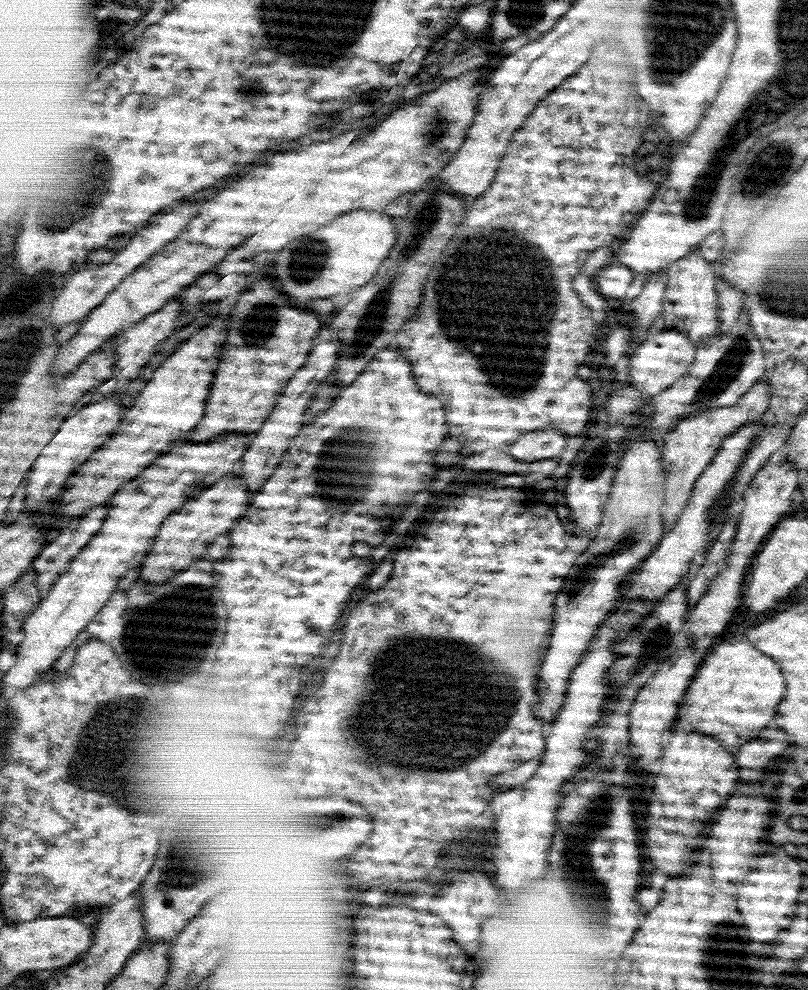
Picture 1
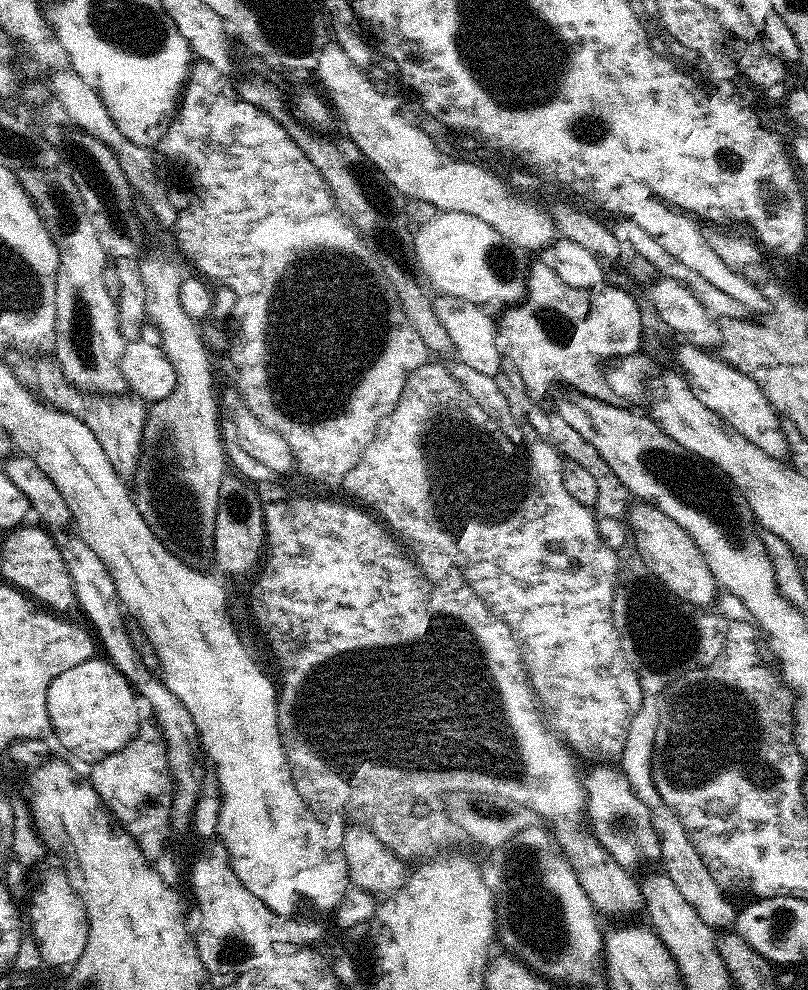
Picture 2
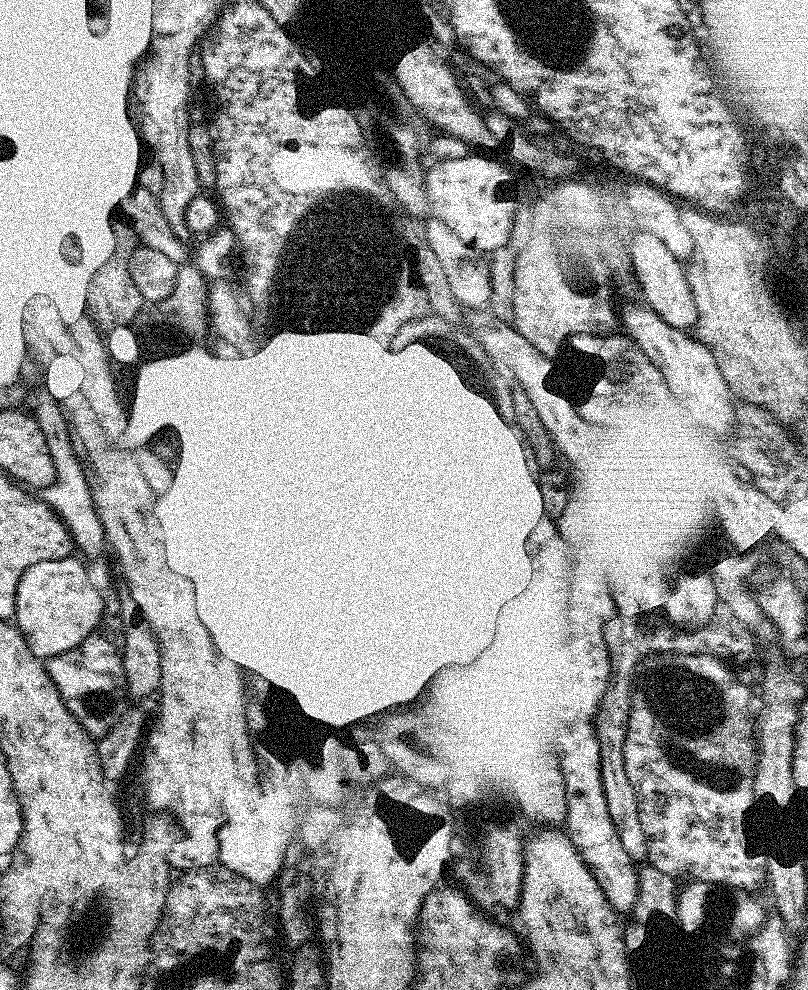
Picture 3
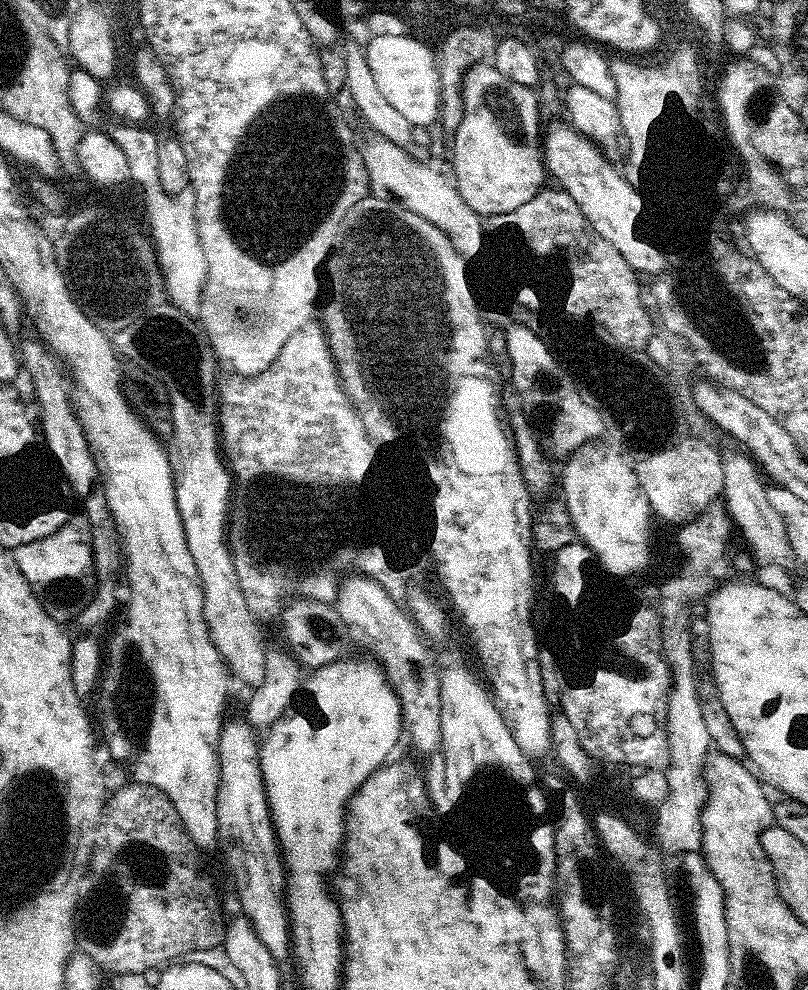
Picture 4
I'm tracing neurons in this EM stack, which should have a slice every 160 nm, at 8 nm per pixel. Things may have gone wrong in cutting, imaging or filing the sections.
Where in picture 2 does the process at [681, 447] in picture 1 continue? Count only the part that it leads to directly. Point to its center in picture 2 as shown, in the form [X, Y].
[118, 422]

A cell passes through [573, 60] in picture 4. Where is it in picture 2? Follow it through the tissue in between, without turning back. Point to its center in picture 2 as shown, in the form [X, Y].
[682, 236]

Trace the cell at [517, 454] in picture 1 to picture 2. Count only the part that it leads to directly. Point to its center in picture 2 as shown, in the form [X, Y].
[268, 447]

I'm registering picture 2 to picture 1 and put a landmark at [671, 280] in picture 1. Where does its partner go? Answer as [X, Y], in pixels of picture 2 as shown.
[147, 300]

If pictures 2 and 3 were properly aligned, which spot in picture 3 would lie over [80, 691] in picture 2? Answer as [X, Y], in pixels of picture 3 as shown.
[40, 590]

